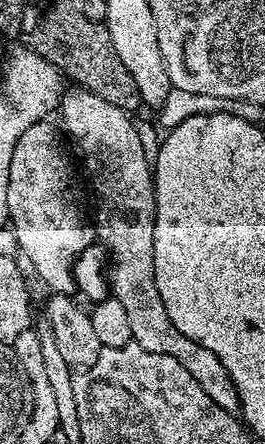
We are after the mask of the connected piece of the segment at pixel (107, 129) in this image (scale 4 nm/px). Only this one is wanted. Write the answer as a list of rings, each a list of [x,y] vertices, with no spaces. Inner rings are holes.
[[[73,90],[61,101],[59,109],[60,123],[66,137],[73,139],[81,160],[85,163],[85,172],[93,183],[93,196],[97,199],[97,220],[95,216],[95,236],[107,253],[107,279],[111,289],[112,299],[118,300],[127,314],[127,323],[131,325],[132,343],[143,346],[143,350],[151,350],[151,354],[167,354],[167,358],[175,358],[203,390],[211,402],[223,406],[223,410],[231,413],[238,411],[237,391],[231,382],[227,370],[223,370],[223,362],[211,354],[211,350],[203,350],[199,342],[191,342],[187,334],[179,334],[175,330],[175,322],[167,318],[167,310],[163,306],[163,298],[155,286],[155,230],[153,215],[155,214],[155,190],[153,189],[153,169],[151,156],[145,153],[145,144],[133,125],[134,117],[123,111],[119,106],[111,106],[111,102],[103,102],[95,94],[84,90]]]

